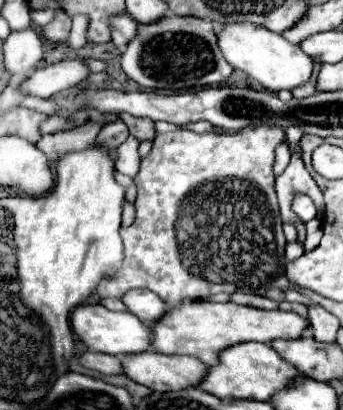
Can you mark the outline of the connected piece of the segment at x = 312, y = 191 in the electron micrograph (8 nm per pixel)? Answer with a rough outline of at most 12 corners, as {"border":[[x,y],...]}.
{"border":[[292,154],[288,168],[276,176],[276,192],[284,224],[296,224],[290,204],[296,193],[313,200],[323,217],[322,191]]}

